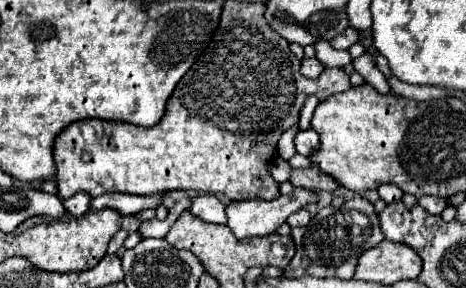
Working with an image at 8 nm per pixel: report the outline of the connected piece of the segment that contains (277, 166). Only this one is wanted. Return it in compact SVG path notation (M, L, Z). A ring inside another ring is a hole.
M276 158L270 162L270 176L276 180L276 182L286 182L288 180L288 174L290 174L290 164L282 158Z

